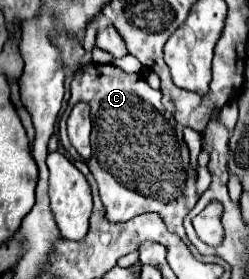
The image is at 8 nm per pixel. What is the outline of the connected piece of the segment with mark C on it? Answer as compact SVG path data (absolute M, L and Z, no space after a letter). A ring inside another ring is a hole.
M89 63L81 69L77 69L73 81L71 81L71 99L69 107L65 111L65 119L73 105L77 101L85 101L91 107L91 149L93 155L87 159L87 165L91 173L97 179L99 185L99 195L107 211L109 221L129 221L133 215L141 215L145 211L157 213L169 231L179 235L183 243L187 243L187 235L183 229L183 217L187 211L191 211L199 199L195 191L195 181L197 181L197 171L189 163L189 149L183 141L183 131L173 119L173 115L163 107L161 103L161 91L151 89L149 83L145 81L143 75L129 75L117 65L101 65L101 63ZM137 183L147 183L147 189L139 189Z

